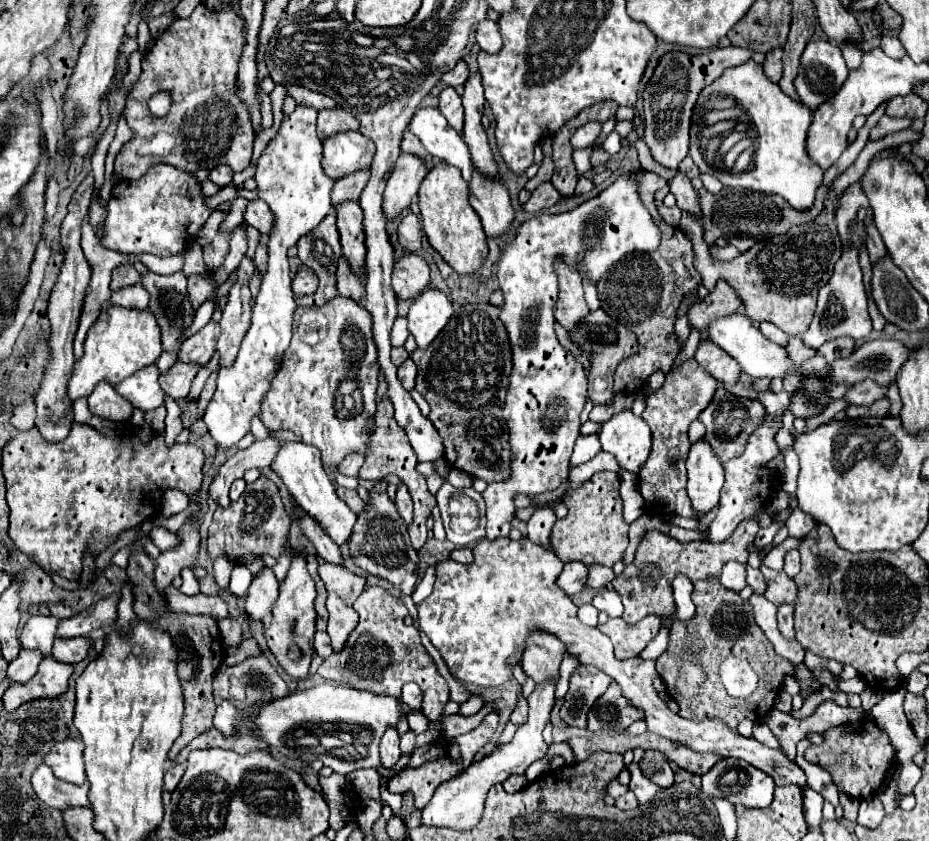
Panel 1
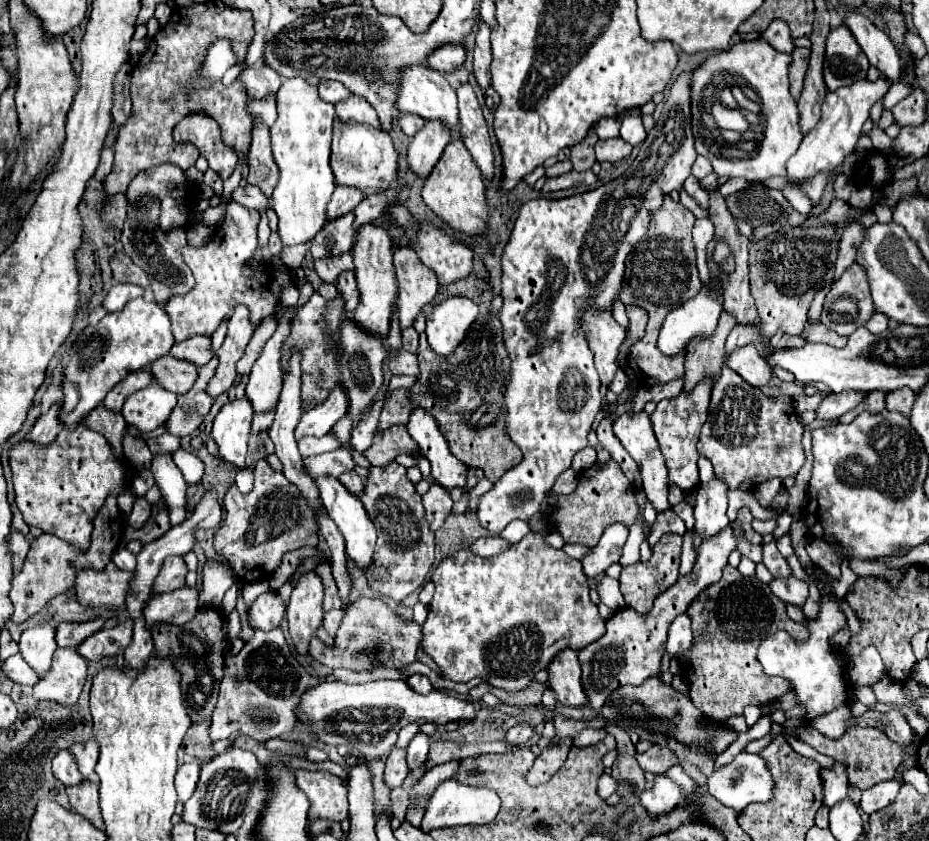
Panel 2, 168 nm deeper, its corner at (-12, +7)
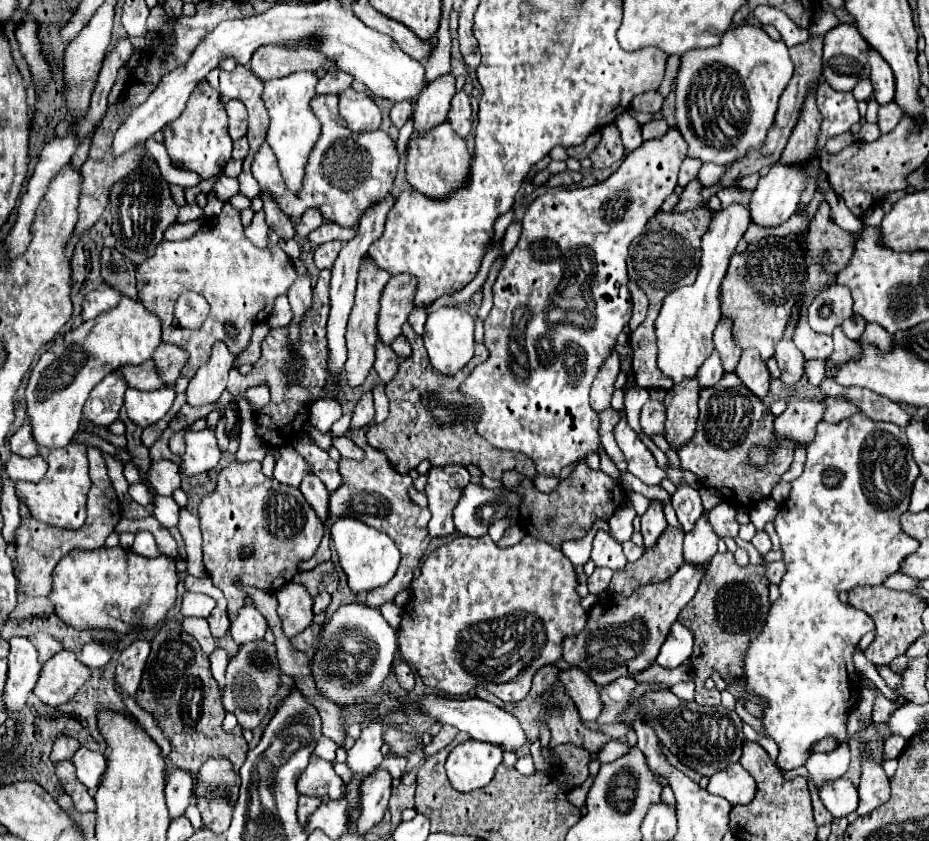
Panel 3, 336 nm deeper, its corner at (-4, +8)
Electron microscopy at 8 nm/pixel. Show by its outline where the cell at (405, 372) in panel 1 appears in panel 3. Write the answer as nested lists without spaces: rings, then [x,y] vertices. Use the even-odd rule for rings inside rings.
[[[383,342],[375,344],[375,364],[373,364],[375,372],[379,374],[379,378],[387,384],[399,368],[399,356],[391,350],[391,346],[385,346]]]

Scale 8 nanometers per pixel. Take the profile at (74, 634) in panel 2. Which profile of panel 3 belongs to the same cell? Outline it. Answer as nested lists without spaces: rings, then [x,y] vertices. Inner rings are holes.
[[[37,632],[37,634],[29,636],[29,640],[31,640],[31,644],[37,648],[39,664],[41,664],[41,666],[43,666],[53,654],[57,654],[57,652],[63,650],[63,646],[61,646],[57,640],[53,640],[53,636],[49,636],[49,634],[45,634],[45,632]]]

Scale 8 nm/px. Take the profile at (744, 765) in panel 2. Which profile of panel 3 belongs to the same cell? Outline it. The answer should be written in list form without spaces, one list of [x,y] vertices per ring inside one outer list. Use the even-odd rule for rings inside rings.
[[[735,762],[729,764],[725,770],[713,774],[709,778],[707,790],[711,794],[725,798],[731,806],[737,806],[737,804],[749,804],[757,788],[751,774],[745,772],[745,768],[741,768],[739,762]]]

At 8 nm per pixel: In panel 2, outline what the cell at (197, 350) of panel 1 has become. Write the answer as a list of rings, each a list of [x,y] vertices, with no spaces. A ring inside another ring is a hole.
[[[191,337],[189,341],[181,341],[181,343],[175,343],[173,349],[171,349],[171,355],[177,357],[177,359],[183,359],[183,361],[191,361],[195,365],[205,365],[211,361],[213,357],[213,351],[211,351],[211,337]]]

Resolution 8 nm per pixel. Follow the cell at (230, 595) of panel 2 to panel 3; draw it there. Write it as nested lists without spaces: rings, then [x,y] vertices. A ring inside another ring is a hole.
[[[185,592],[183,594],[183,604],[181,604],[181,614],[187,617],[208,618],[216,606],[216,601],[205,594]]]

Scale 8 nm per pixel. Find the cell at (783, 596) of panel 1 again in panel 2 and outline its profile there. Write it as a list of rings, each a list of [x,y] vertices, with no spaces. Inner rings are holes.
[[[775,541],[763,545],[763,563],[765,563],[765,567],[769,569],[769,573],[771,573],[775,579],[791,577],[791,567],[789,567],[787,559],[777,551]]]

